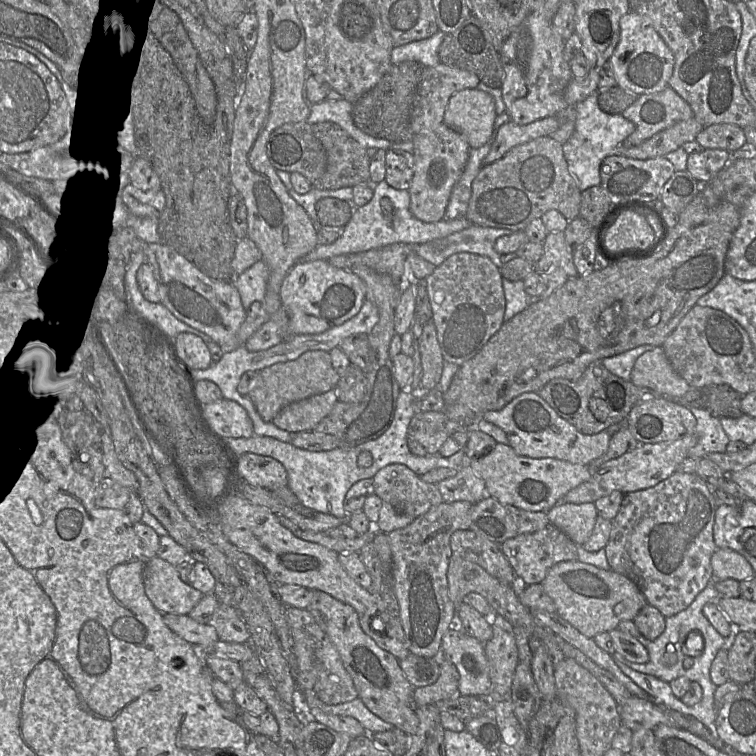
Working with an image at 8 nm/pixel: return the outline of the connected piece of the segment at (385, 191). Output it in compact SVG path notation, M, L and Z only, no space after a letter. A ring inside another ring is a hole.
M507 112L497 115L489 140L479 148L470 147L465 169L452 189L444 219L430 223L417 219L410 211L409 191L395 189L383 180L378 184L373 184L374 194L367 204L354 208L350 221L340 230L338 239L328 245L318 244L304 257L303 261L328 260L333 256L362 252L396 243L418 245L420 243L441 240L471 226L472 222L465 217L465 214L472 195L473 180L483 167L484 158L489 153L500 126L509 120L510 117ZM383 197L389 198L393 204L392 216L385 216L382 212L380 202Z

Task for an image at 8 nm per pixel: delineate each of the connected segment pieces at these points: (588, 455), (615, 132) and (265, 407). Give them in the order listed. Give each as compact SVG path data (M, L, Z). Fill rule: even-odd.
M526 392L510 401L500 410L487 411L482 419L500 427L507 435L508 444L515 452L530 458L557 458L589 466L608 449L611 435L603 430L594 435L581 433L538 394Z
M599 91L575 105L576 121L572 136L562 145L568 170L581 192L601 184L600 167L603 159L617 153L625 139L634 132L635 125L621 114L609 114L598 105Z
M307 351L295 360L276 363L259 371L257 382L248 398L253 402L260 417L265 422L272 422L279 411L288 404L334 389L339 380L340 376L332 365L329 352Z

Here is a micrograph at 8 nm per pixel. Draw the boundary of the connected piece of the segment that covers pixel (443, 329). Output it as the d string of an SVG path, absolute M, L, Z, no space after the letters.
M460 252L426 277L432 321L444 361L461 366L473 358L504 323L506 300L499 268L485 256Z

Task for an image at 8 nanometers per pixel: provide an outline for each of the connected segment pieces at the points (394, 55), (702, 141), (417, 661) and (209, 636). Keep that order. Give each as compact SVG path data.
M438 30L429 38L395 46L391 52L392 64L403 61L417 61L425 67L438 65L440 63L439 47L445 35Z
M728 123L704 127L696 136L695 141L704 149L722 149L731 153L747 147L743 129Z
M410 653L399 665L407 680L415 687L434 684L440 675L439 657L426 658Z
M163 614L165 624L177 635L199 650L207 650L219 640L215 628L208 623L199 623L188 614Z

